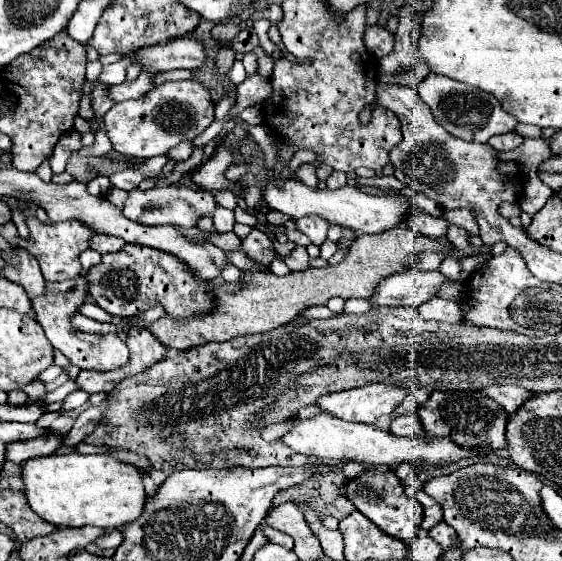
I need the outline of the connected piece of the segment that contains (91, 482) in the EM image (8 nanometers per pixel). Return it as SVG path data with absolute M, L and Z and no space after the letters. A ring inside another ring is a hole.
M48 455L28 459L22 469L24 493L34 513L60 527L100 527L112 529L140 517L146 503L144 475L110 455Z

